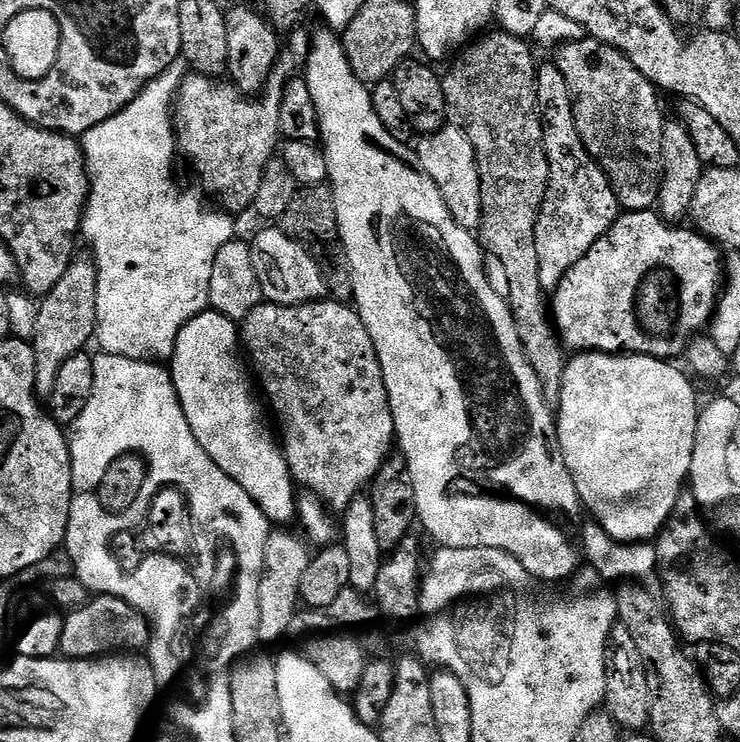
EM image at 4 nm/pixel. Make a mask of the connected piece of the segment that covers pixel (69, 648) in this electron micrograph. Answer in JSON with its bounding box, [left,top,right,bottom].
[58,594,150,660]

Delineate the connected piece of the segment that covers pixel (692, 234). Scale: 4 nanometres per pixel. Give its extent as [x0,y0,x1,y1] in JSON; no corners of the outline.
[550,211,722,362]

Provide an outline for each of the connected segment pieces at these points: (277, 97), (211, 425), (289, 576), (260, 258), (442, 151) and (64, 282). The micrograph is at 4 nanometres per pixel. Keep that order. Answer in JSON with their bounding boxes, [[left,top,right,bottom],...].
[[174,30,309,214],[170,310,298,526],[258,530,310,645],[250,226,326,304],[414,122,484,230],[30,259,96,400]]

